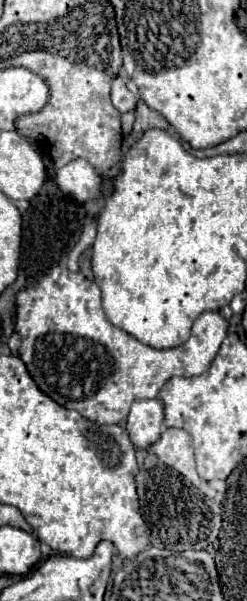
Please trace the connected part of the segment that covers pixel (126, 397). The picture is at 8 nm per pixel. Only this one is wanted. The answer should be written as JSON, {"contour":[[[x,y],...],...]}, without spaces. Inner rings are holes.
{"contour":[[[64,266],[52,268],[36,286],[28,286],[16,294],[16,332],[20,332],[22,338],[18,356],[26,364],[28,374],[54,402],[64,408],[78,410],[84,418],[98,424],[118,424],[126,420],[134,400],[156,398],[164,382],[172,376],[204,374],[218,354],[218,348],[226,338],[226,330],[228,320],[224,320],[220,312],[204,312],[194,322],[192,334],[182,346],[170,350],[150,348],[106,318],[100,306],[100,288],[96,282],[84,278],[80,272],[74,274]]]}

